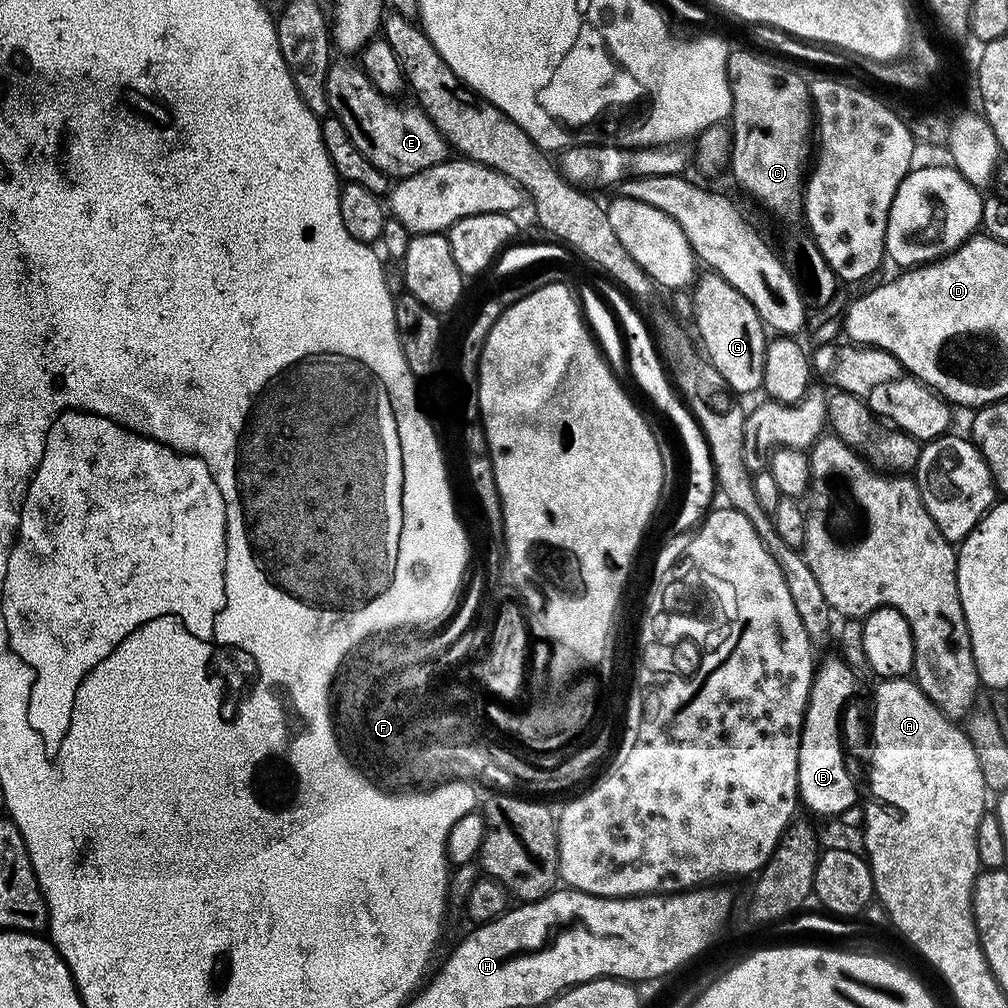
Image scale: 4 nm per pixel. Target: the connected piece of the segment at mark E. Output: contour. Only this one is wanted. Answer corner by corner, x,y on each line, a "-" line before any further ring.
340,58
333,62
326,74
324,85
328,111
338,118
338,122
342,122
342,126
346,126
346,134
350,134
350,142
354,142
354,146
358,146
358,150
362,150
362,154
370,158
374,166
378,166
378,170
382,170
389,178
403,178
418,174
430,166
441,164
442,161
449,159
450,149
444,141
444,135
437,130
434,122
430,122
428,115
419,106
403,108
402,105
395,104
398,102
393,97
384,96
372,85
362,67
347,64
344,60
347,59

